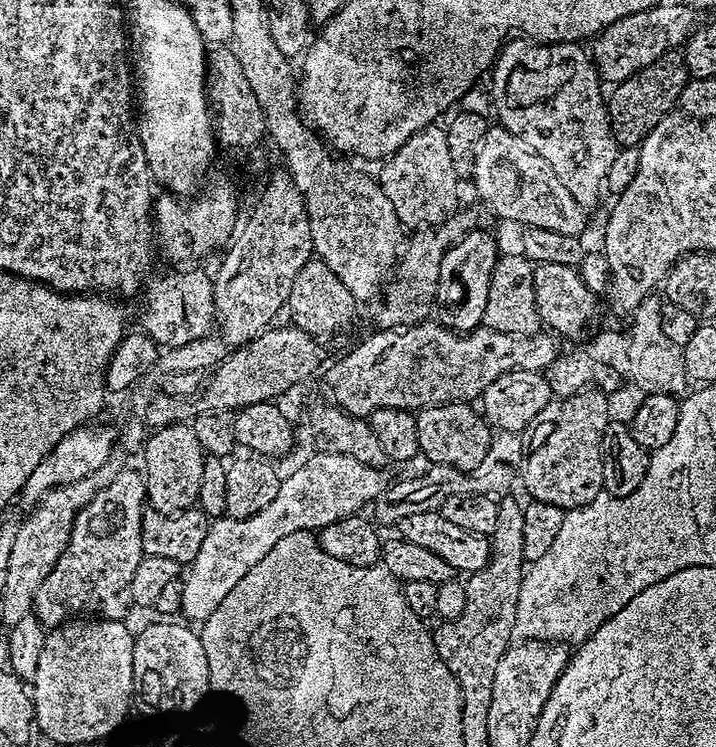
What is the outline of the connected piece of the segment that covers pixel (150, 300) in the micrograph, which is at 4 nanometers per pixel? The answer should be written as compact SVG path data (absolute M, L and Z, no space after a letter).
M172 272L156 280L144 296L143 331L158 346L183 350L188 342L207 337L214 328L215 290L213 277L204 272Z

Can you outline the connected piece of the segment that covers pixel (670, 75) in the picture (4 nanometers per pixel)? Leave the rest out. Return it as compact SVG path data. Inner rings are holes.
M673 50L662 54L662 58L654 58L650 66L646 66L638 74L626 78L615 85L607 97L608 121L612 127L612 137L620 148L639 148L640 144L662 122L662 118L671 108L676 107L680 95L688 85L690 77L688 67L684 64L684 53Z

